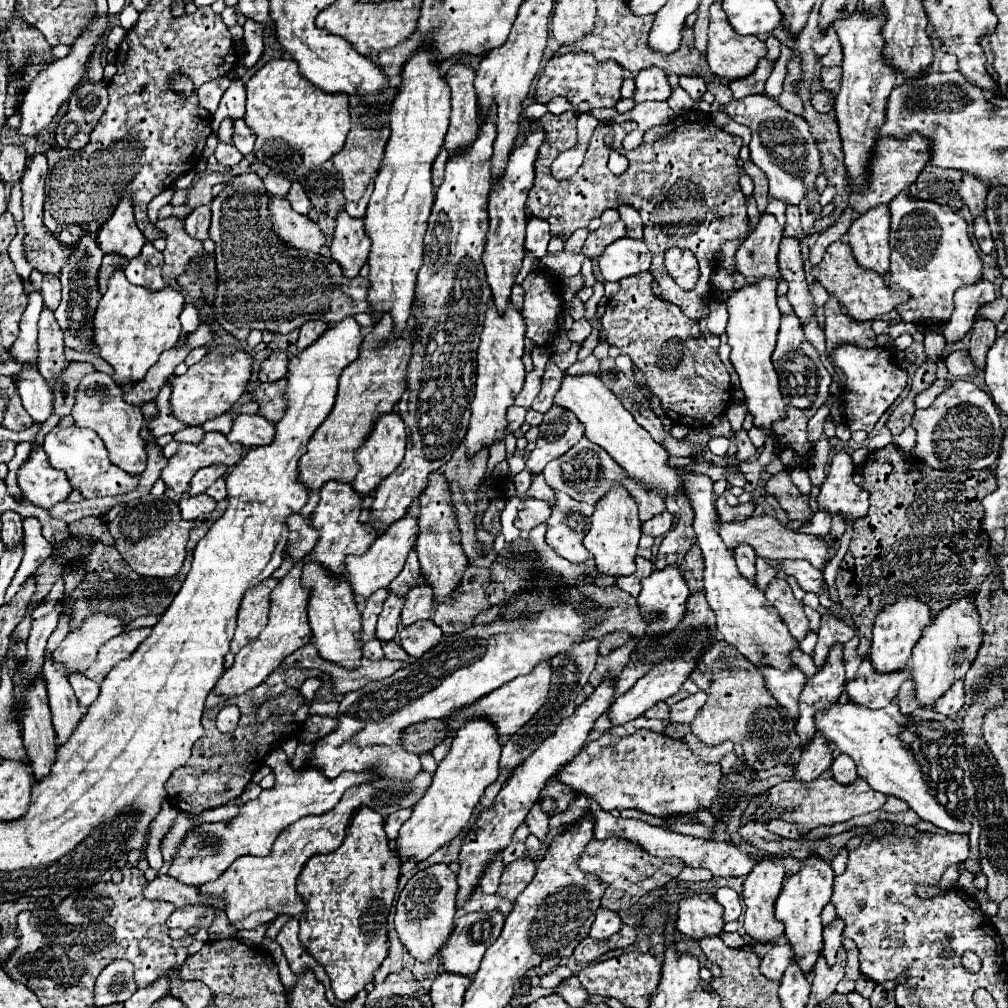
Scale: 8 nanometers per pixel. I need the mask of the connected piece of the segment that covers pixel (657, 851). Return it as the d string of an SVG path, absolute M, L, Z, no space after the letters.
M595 810L595 812L591 812L591 816L593 816L593 824L595 824L593 828L595 828L597 840L605 840L605 838L629 840L629 842L641 846L651 856L681 858L685 862L685 866L707 868L707 870L711 870L713 876L747 876L757 862L751 856L747 856L745 852L741 852L731 842L715 842L715 840L703 840L703 838L695 838L695 836L683 836L683 834L677 834L671 830L649 826L647 822L641 822L641 820L625 820L621 816L615 818L611 812L605 812L605 810Z

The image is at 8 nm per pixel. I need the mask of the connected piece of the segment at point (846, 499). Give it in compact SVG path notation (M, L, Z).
M845 450L837 452L827 468L825 482L821 484L821 492L817 496L821 510L829 510L831 514L841 512L851 520L867 514L869 492L853 482L853 474L855 464L851 454Z

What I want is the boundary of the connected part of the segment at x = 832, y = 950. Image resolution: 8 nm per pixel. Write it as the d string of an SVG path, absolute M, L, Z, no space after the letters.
M835 918L823 930L823 956L825 956L827 964L835 964L835 954L841 946L841 934L843 934L843 920L841 918Z

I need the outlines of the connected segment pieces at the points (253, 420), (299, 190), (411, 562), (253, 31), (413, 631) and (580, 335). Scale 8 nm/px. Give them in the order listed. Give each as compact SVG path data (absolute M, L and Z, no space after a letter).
M237 414L233 420L231 432L227 434L229 442L241 442L243 446L263 446L275 436L273 424L259 414Z
M293 182L291 190L287 192L287 198L289 198L289 204L291 204L291 208L295 212L299 212L299 214L307 214L309 212L311 202L309 202L309 198L307 198L307 194L305 194L305 190L303 190L303 186L299 182Z
M413 548L407 556L407 562L403 566L403 570L399 572L399 576L389 584L389 590L395 592L397 596L405 596L409 588L413 588L417 584L417 576L419 576L419 558L417 558L417 550Z
M247 20L243 24L243 30L245 30L245 36L243 36L243 42L245 42L243 64L245 64L245 68L253 68L257 64L257 60L261 58L261 54L263 54L265 24L259 24L255 20Z
M419 620L411 626L405 626L399 632L401 638L401 648L415 658L421 658L427 650L431 650L439 640L441 640L443 632L439 630L439 626L435 626L433 620Z
M583 318L583 320L577 320L577 322L571 326L571 330L567 332L569 340L575 342L575 344L583 344L589 334L591 334L591 324L589 324L585 318Z

